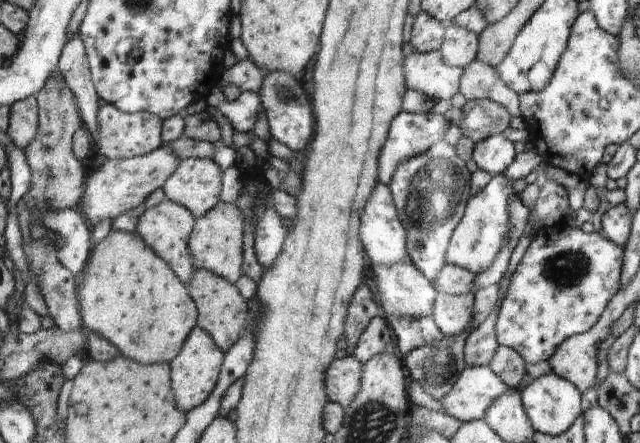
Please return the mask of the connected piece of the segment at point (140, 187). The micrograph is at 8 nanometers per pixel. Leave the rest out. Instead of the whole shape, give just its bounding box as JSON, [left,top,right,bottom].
[79,144,181,229]

